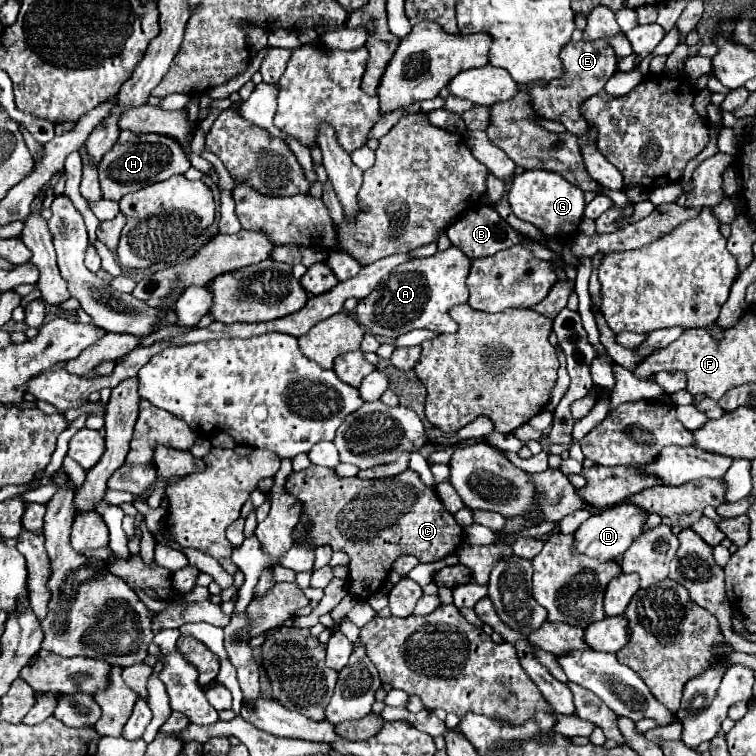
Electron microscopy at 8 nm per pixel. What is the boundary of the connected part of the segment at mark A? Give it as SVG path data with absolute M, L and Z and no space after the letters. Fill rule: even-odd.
M456 247L438 251L432 257L412 259L398 265L378 287L358 301L356 317L366 333L396 339L412 329L430 329L434 333L454 333L456 323L450 319L448 309L466 303L466 275L470 269L470 259Z

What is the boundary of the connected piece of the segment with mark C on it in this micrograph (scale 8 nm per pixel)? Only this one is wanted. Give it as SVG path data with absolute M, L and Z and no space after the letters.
M310 465L306 471L300 471L300 473L292 471L288 475L284 487L286 487L286 493L294 495L302 503L300 521L296 523L296 527L292 531L294 543L308 545L312 549L330 545L332 551L346 553L350 559L348 593L362 601L382 589L382 585L388 579L392 563L400 555L414 555L420 563L432 563L432 561L440 561L446 555L454 553L462 543L462 527L454 521L454 515L444 509L436 491L426 487L420 481L418 473L412 469L408 469L396 477L390 477L390 479L366 481L366 479L358 479L358 477L342 479L332 469Z

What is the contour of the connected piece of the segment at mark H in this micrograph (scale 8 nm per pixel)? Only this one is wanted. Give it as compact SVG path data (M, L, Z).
M120 131L118 141L98 163L102 197L110 201L120 201L126 193L134 193L158 181L166 181L168 177L186 173L188 169L190 169L190 161L186 159L186 155L182 155L182 147L178 147L174 139L166 139L162 135L150 135L150 133L134 135L132 131Z

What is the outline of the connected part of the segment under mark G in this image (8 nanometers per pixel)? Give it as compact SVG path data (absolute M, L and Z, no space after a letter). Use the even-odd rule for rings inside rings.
M532 169L532 171L524 171L524 173L516 175L512 181L512 189L508 193L508 201L510 201L512 211L518 219L532 223L548 237L564 239L566 227L568 227L568 241L578 233L578 223L584 215L588 219L598 219L604 211L608 211L612 207L610 197L606 197L602 193L596 195L596 199L586 205L584 203L584 191L578 191L578 187L570 185L558 173L542 171L542 169ZM584 207L586 207L586 211L584 211Z

